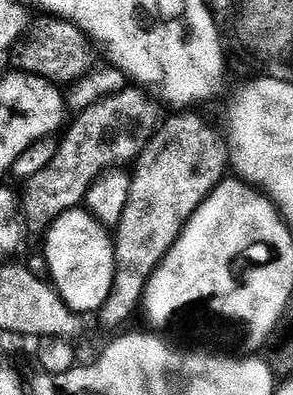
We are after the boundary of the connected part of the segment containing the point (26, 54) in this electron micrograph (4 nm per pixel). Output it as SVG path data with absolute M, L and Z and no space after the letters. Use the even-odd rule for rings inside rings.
M57 17L47 21L51 22L39 23L38 21L33 33L22 43L23 48L21 46L18 49L18 69L22 73L35 74L38 78L54 82L60 88L70 88L96 72L95 61L98 60L100 51L97 49L95 39L90 38L81 28L77 28L77 24Z

